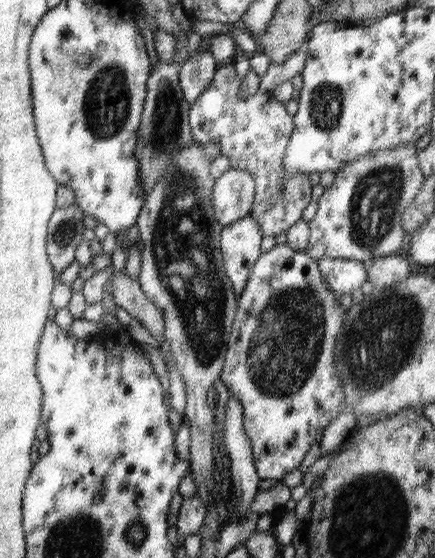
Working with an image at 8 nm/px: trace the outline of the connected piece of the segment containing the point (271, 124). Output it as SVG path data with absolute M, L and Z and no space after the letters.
M235 59L218 63L208 89L203 91L194 103L191 103L189 109L190 130L192 130L194 141L198 143L218 142L221 154L230 159L230 168L244 170L253 175L256 180L256 198L251 215L260 224L266 237L268 235L276 236L301 221L302 211L312 200L313 186L309 175L305 173L295 173L290 179L283 175L282 157L296 123L292 114L287 112L287 107L278 102L272 92L258 90L258 93L242 98L242 87L246 87L246 76L244 78L238 76Z

